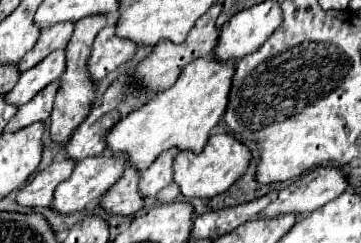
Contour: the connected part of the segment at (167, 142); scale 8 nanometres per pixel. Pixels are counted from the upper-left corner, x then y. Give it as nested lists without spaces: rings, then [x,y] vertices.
[[[205,57],[191,61],[171,89],[157,93],[149,103],[135,109],[127,117],[121,117],[121,121],[107,135],[107,149],[111,153],[125,153],[129,165],[137,171],[145,171],[167,149],[201,153],[209,139],[209,131],[225,113],[233,69],[235,63],[219,63],[215,59],[207,61]]]

